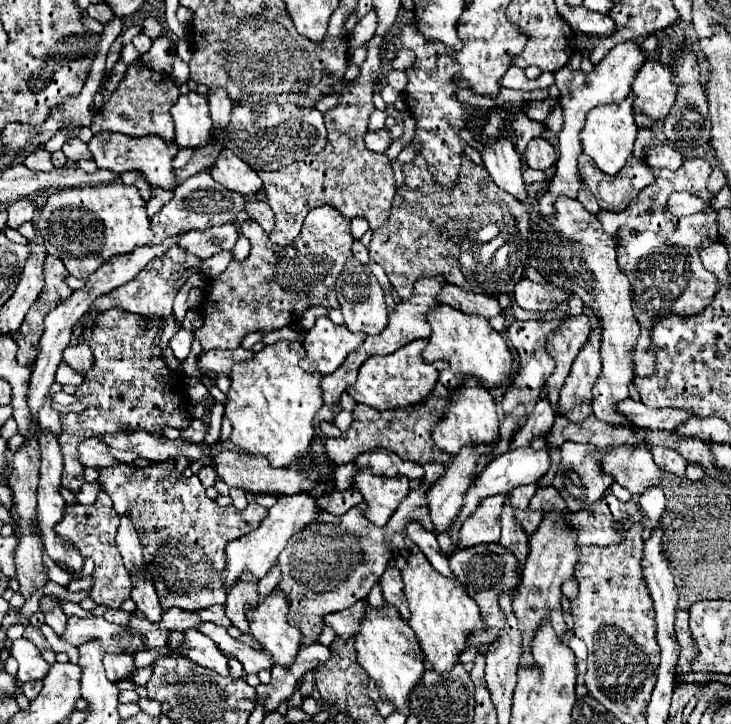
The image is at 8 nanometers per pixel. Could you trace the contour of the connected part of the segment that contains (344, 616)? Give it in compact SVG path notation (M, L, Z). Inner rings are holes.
M358 601L348 609L324 615L324 623L334 629L336 637L348 641L352 637L352 633L358 631L358 625L360 625L364 611L366 611L366 601Z

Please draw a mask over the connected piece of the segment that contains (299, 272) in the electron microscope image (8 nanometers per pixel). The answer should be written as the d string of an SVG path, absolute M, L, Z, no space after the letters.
M318 207L314 211L310 211L304 219L302 231L300 235L294 239L294 243L286 245L286 247L276 247L268 235L264 233L264 229L248 219L248 241L250 241L250 255L246 261L238 263L232 261L232 265L226 267L224 273L220 273L214 281L212 281L212 291L204 295L204 303L200 307L200 315L204 317L204 325L194 333L204 351L210 349L236 349L240 347L240 341L246 333L254 333L254 331L262 331L262 333L270 333L276 329L282 329L286 325L298 323L302 313L308 307L314 305L322 305L326 309L338 309L338 299L336 299L336 289L334 289L334 281L340 275L346 259L352 257L352 243L354 237L350 233L350 221L346 221L346 217L342 217L336 209L326 207Z

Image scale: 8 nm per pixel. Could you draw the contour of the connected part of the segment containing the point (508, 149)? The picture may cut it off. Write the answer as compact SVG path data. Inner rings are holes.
M500 137L496 141L488 141L480 149L484 167L488 169L494 183L512 193L518 201L526 199L526 185L522 179L522 161L510 137Z

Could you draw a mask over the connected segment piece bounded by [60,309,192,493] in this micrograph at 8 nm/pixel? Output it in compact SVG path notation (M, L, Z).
M106 309L106 313L100 313L98 325L94 327L90 339L94 365L84 375L84 383L76 389L76 397L86 399L90 407L84 413L76 415L70 431L62 431L62 485L66 489L76 493L84 483L84 467L76 459L80 441L98 433L114 433L122 429L148 429L150 433L160 433L164 427L190 427L192 401L184 387L180 383L158 383L158 377L176 381L162 359L160 347L154 343L160 327L162 319L158 317L154 317L146 329L142 329L142 317L134 317L132 313L126 313L122 309Z

